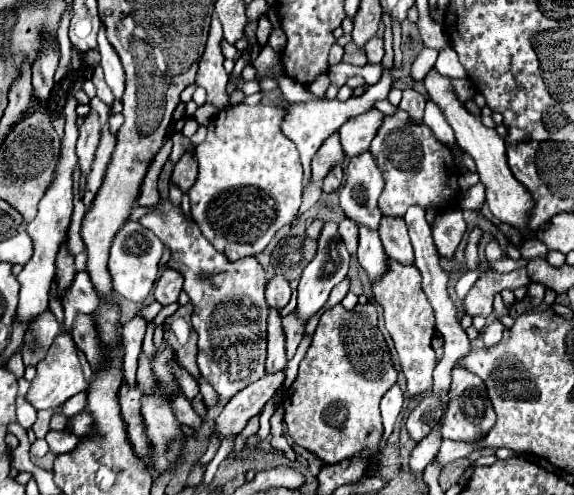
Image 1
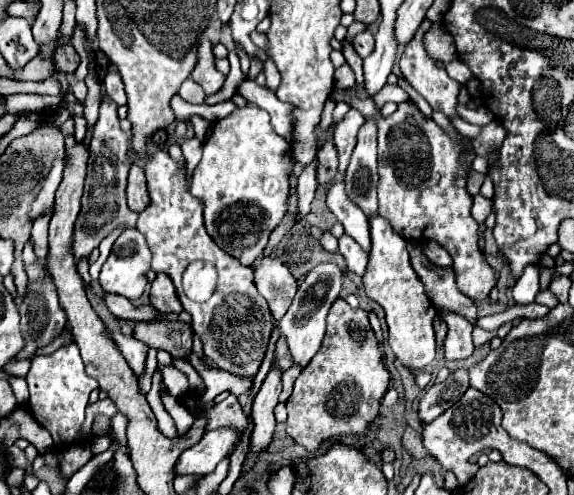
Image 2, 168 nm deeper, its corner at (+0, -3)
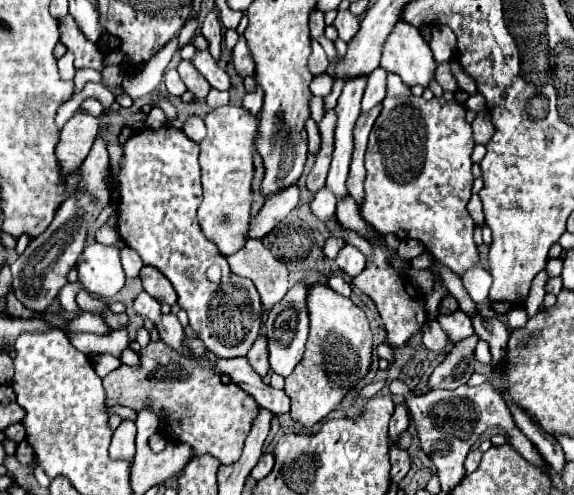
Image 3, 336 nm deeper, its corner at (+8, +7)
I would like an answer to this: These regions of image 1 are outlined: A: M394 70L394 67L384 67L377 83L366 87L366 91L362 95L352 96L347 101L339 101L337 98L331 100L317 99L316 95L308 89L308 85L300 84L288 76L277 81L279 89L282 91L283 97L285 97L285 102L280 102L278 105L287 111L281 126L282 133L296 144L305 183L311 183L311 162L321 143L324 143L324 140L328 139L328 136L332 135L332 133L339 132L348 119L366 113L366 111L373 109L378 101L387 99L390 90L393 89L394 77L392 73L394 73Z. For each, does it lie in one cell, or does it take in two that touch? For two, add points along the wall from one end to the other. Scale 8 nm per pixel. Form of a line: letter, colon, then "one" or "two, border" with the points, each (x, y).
A: two, border (315, 98), (307, 101), (285, 102)

